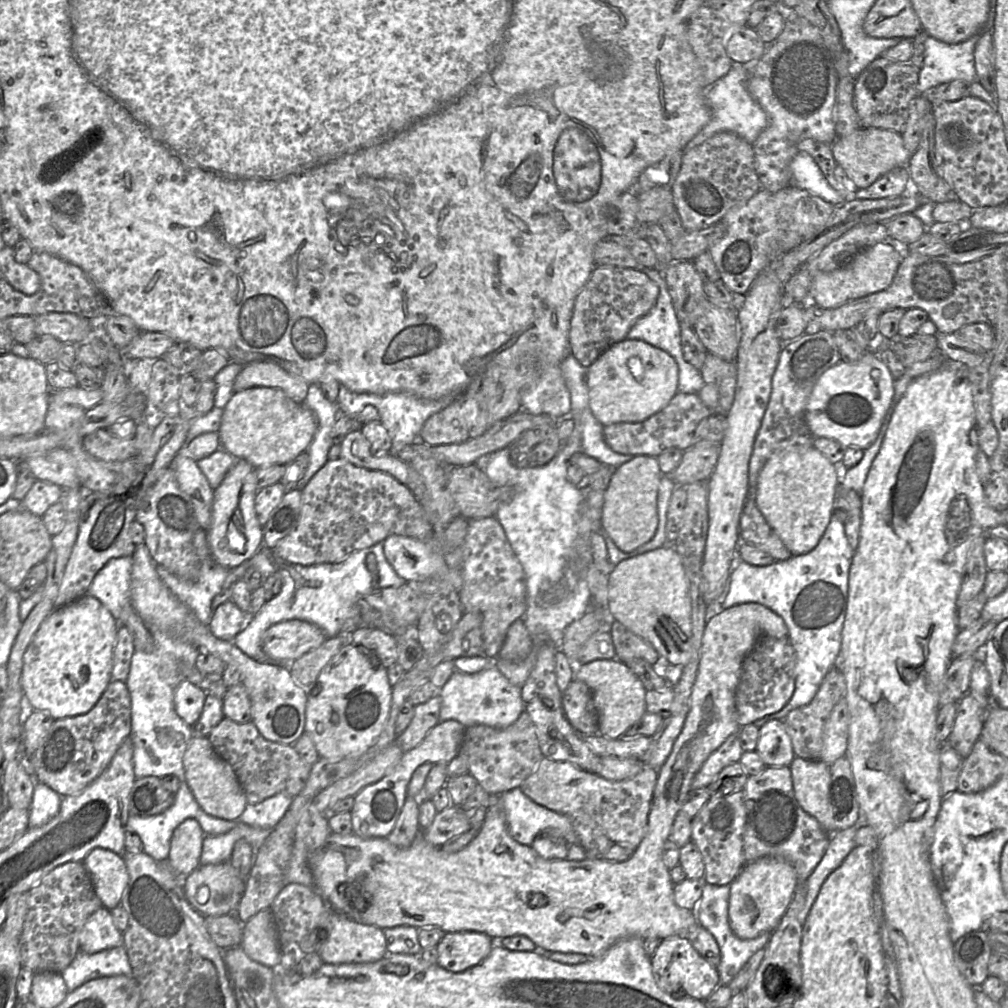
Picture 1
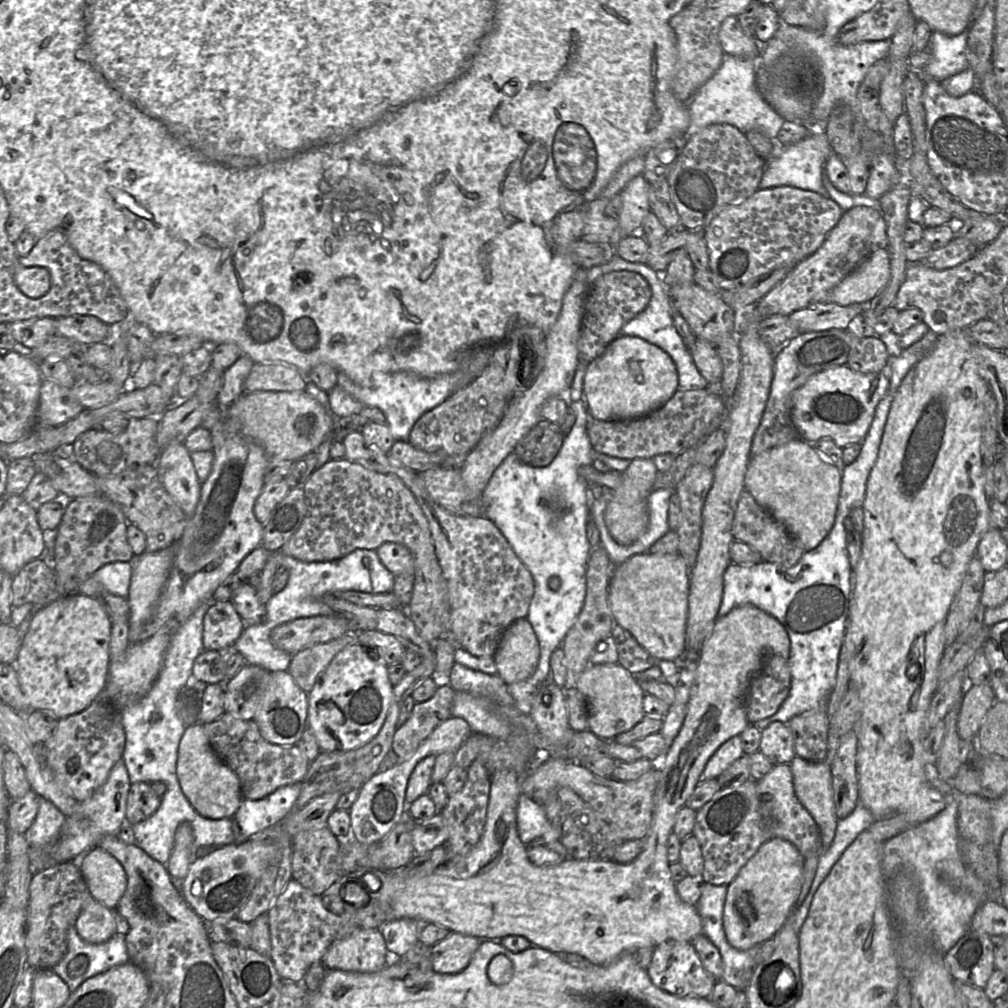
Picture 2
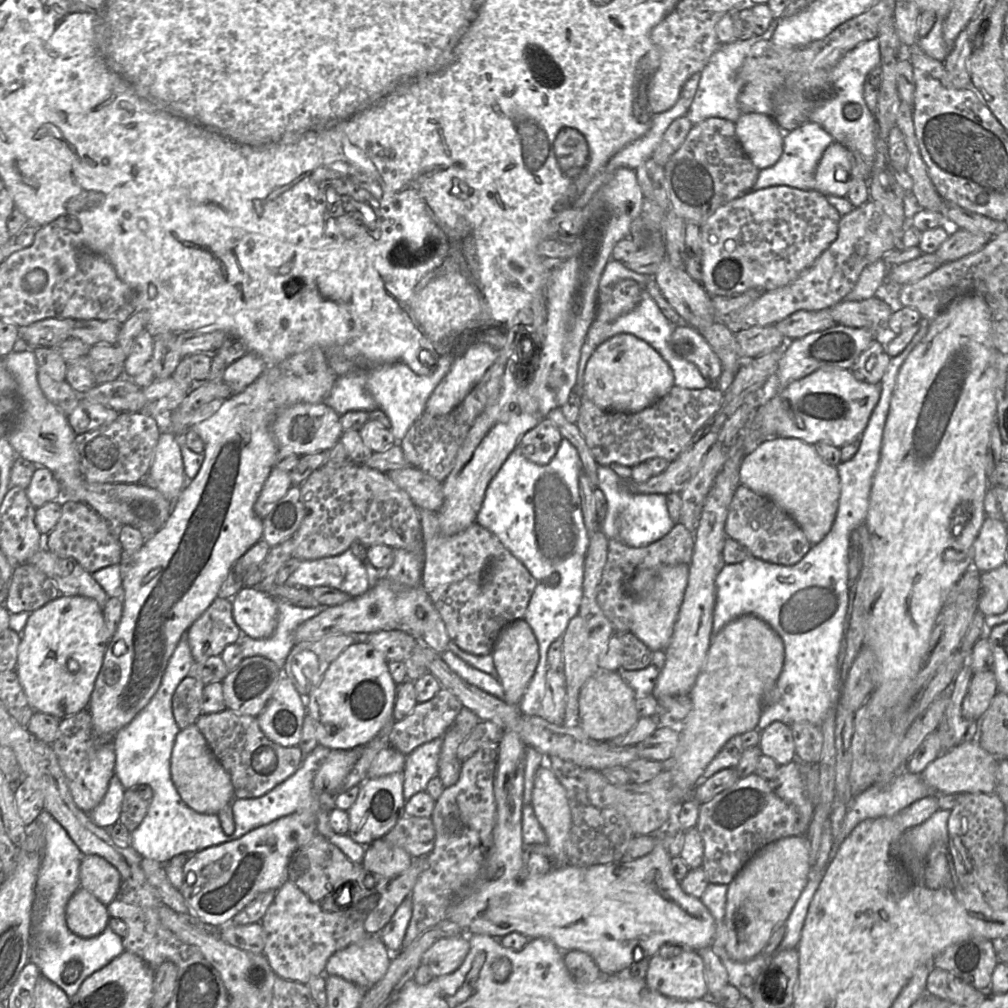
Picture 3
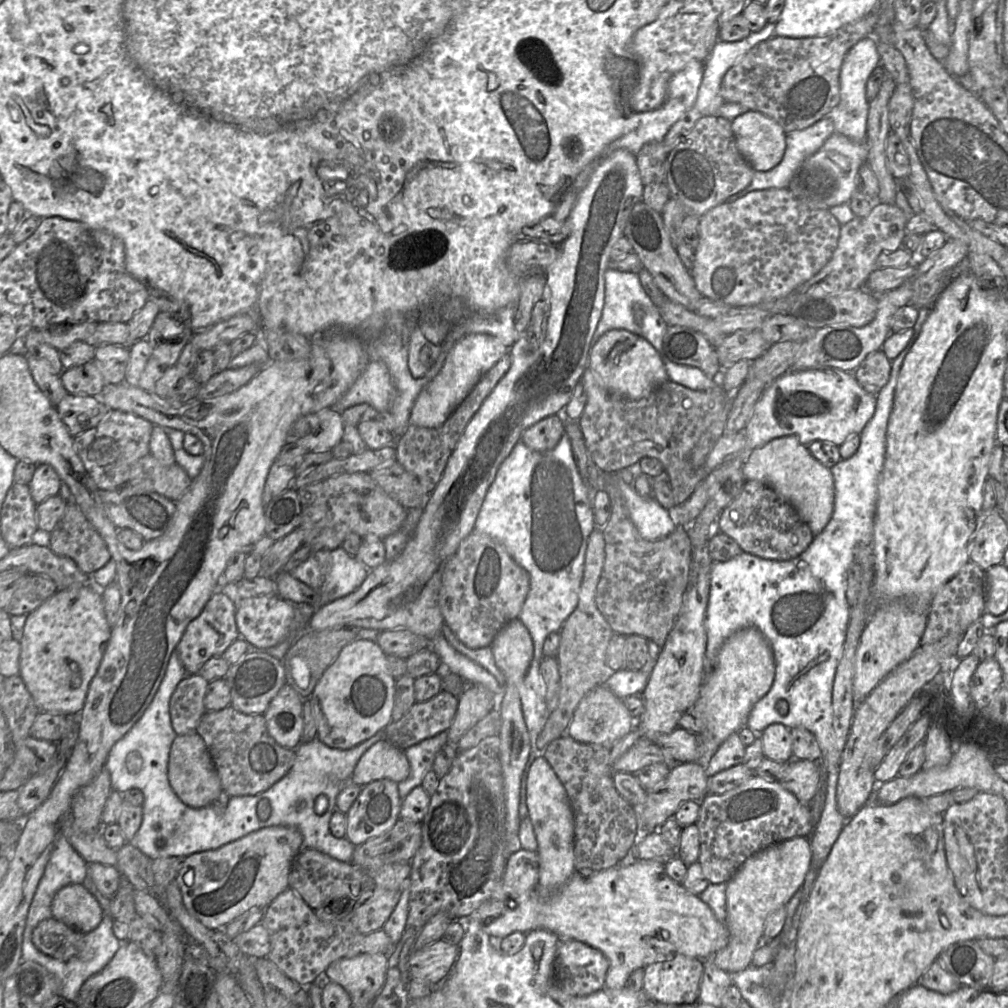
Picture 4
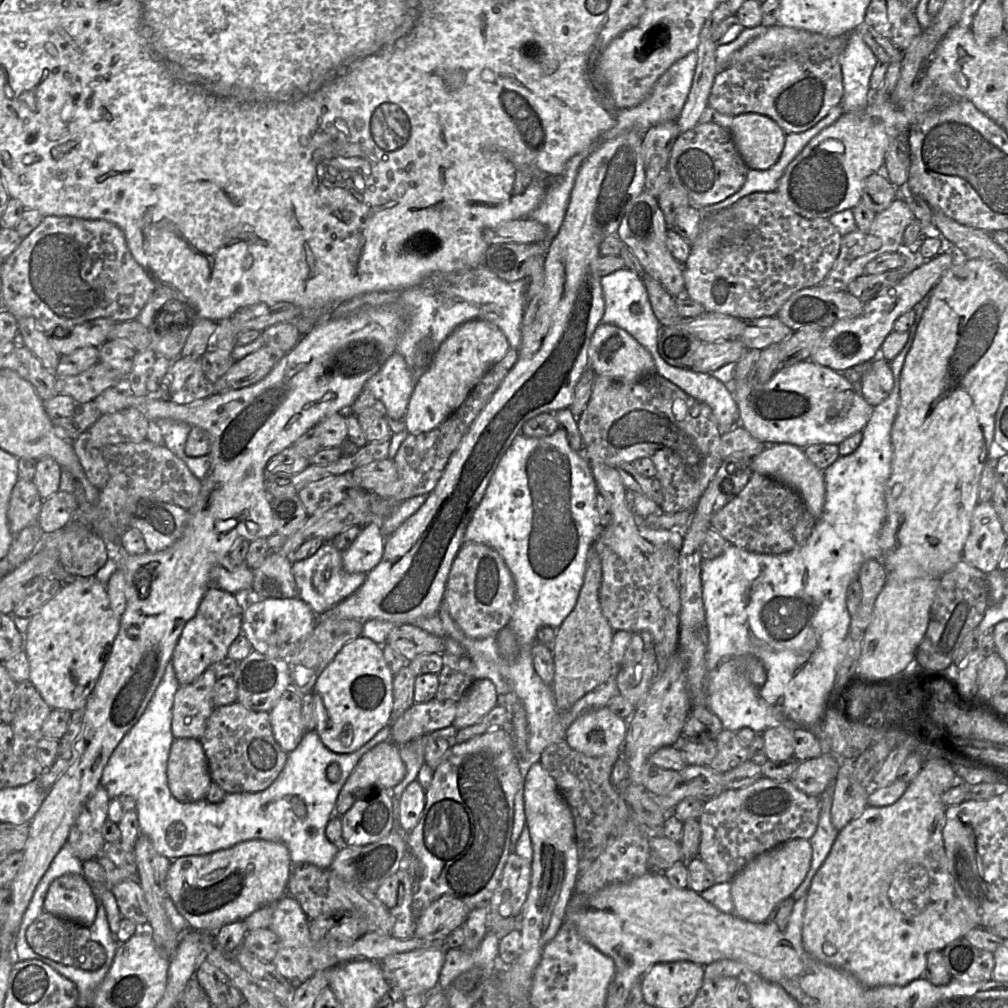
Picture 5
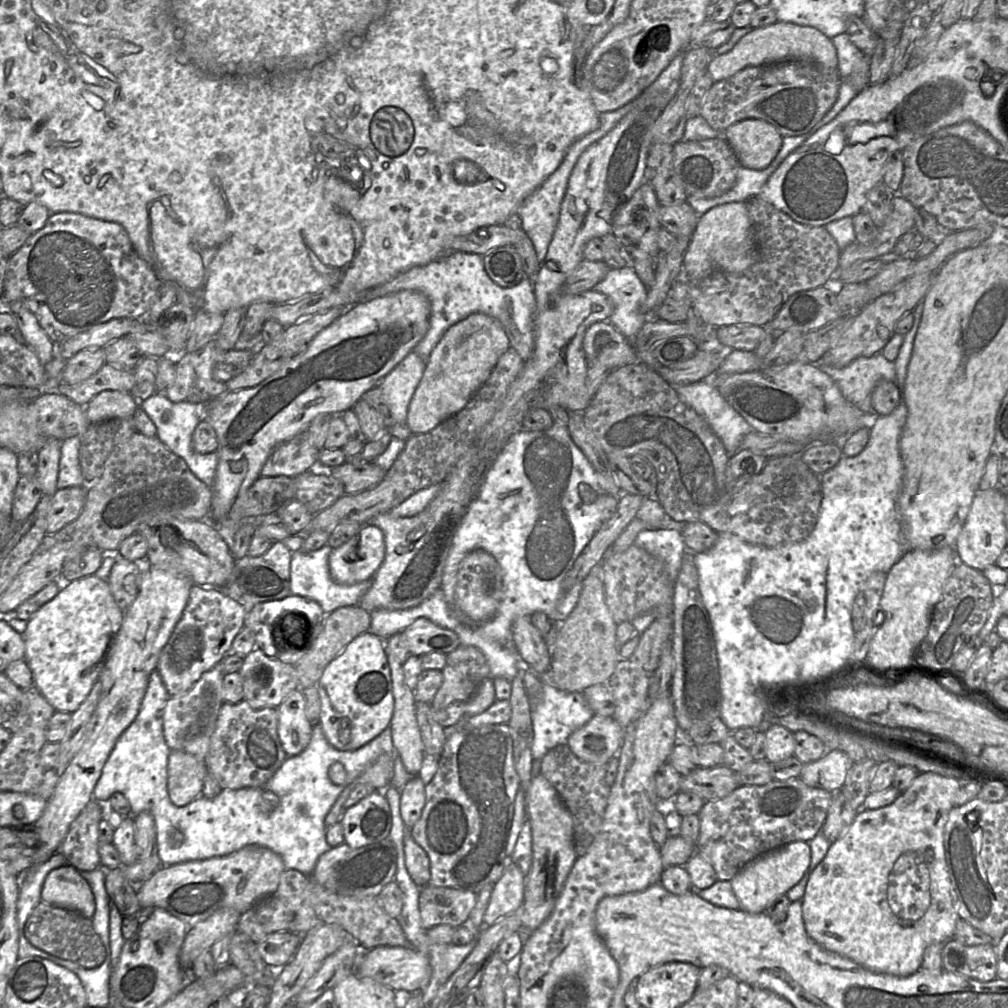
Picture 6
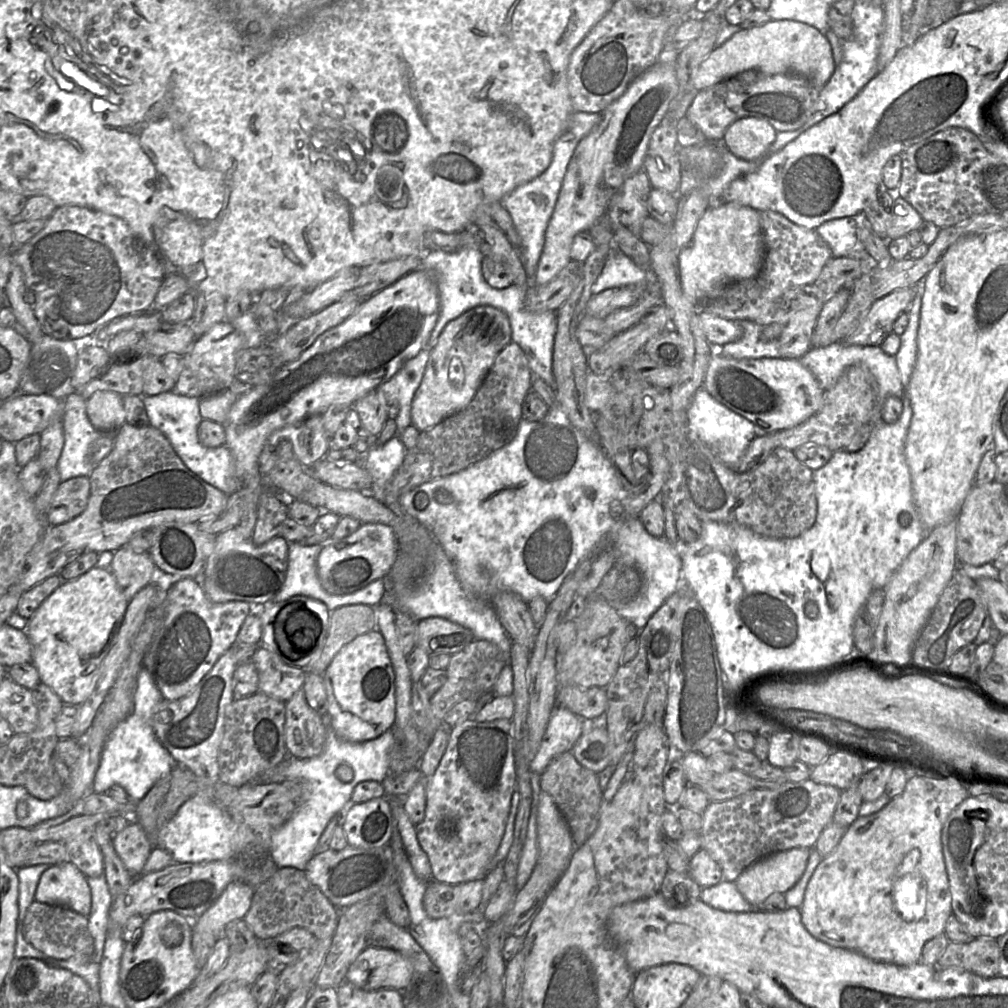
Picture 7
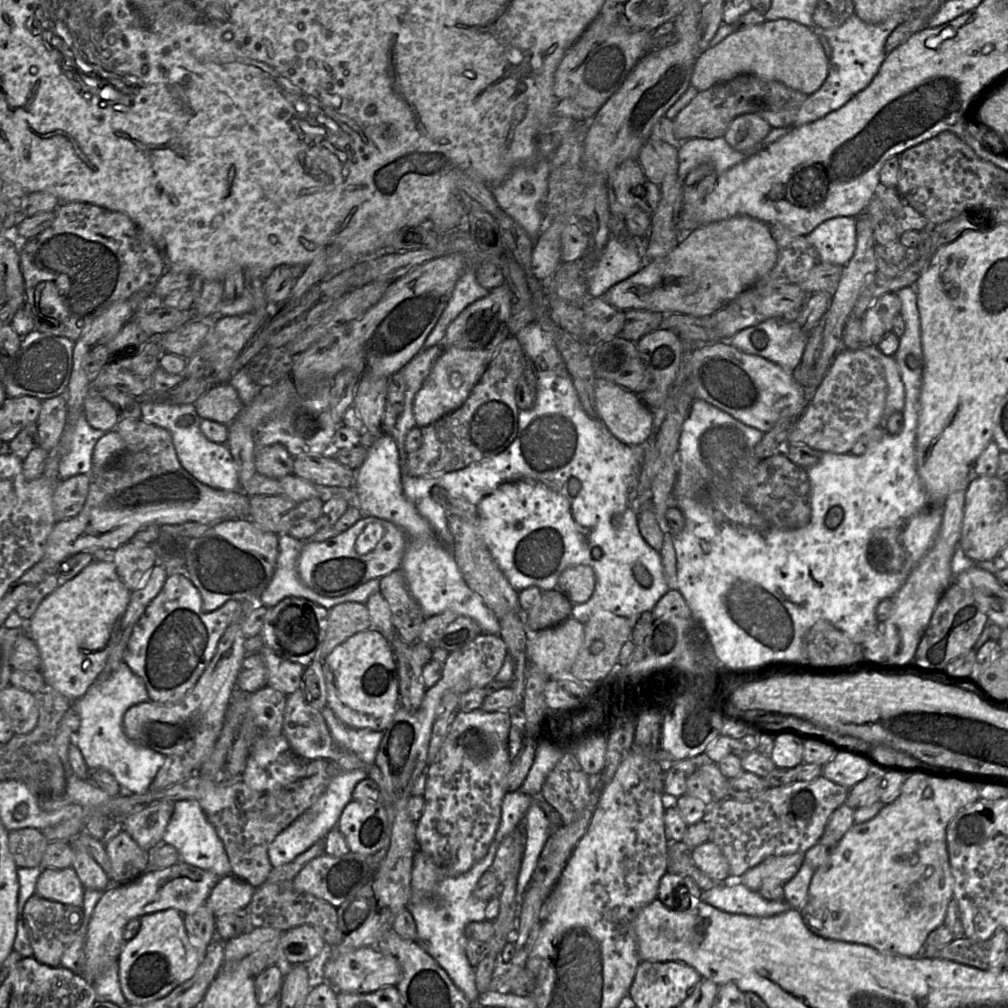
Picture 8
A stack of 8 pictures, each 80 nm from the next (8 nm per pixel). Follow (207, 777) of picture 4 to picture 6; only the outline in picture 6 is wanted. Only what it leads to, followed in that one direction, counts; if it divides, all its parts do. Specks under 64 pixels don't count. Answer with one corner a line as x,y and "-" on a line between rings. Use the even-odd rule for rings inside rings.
171,750
167,772
168,794
174,805
185,806
202,795
208,773
204,760
184,751

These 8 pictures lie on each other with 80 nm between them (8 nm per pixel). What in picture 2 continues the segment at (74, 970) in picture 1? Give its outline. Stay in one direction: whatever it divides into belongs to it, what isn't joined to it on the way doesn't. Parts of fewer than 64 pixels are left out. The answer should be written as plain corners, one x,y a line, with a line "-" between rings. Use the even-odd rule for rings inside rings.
72,926
68,929
67,943
67,953
52,970
67,984
70,993
87,979
129,962
125,935
115,933
108,941
94,944
83,940
-
74,968
79,976
68,973

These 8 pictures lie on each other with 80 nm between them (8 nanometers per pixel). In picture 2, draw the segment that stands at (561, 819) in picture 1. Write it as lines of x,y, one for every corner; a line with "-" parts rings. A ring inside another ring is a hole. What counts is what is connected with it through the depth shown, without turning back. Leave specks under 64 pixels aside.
523,793
518,798
516,821
519,838
525,846
536,838
546,842
561,840
561,827
547,818
543,805

